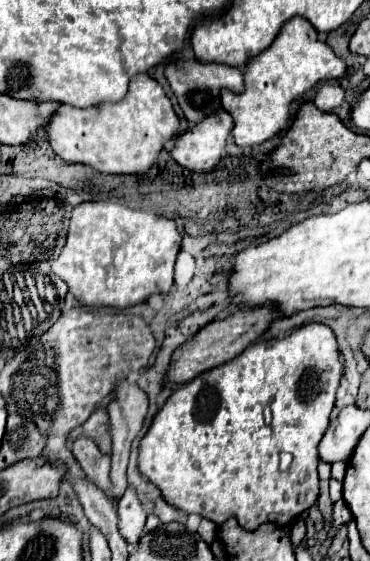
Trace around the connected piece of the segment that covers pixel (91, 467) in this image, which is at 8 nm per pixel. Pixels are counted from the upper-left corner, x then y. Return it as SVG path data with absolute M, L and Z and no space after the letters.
M76 438L72 442L72 454L78 460L78 464L82 466L82 470L86 472L88 480L94 482L98 488L102 488L108 498L110 496L110 458L104 456L96 442L92 442L92 438Z

